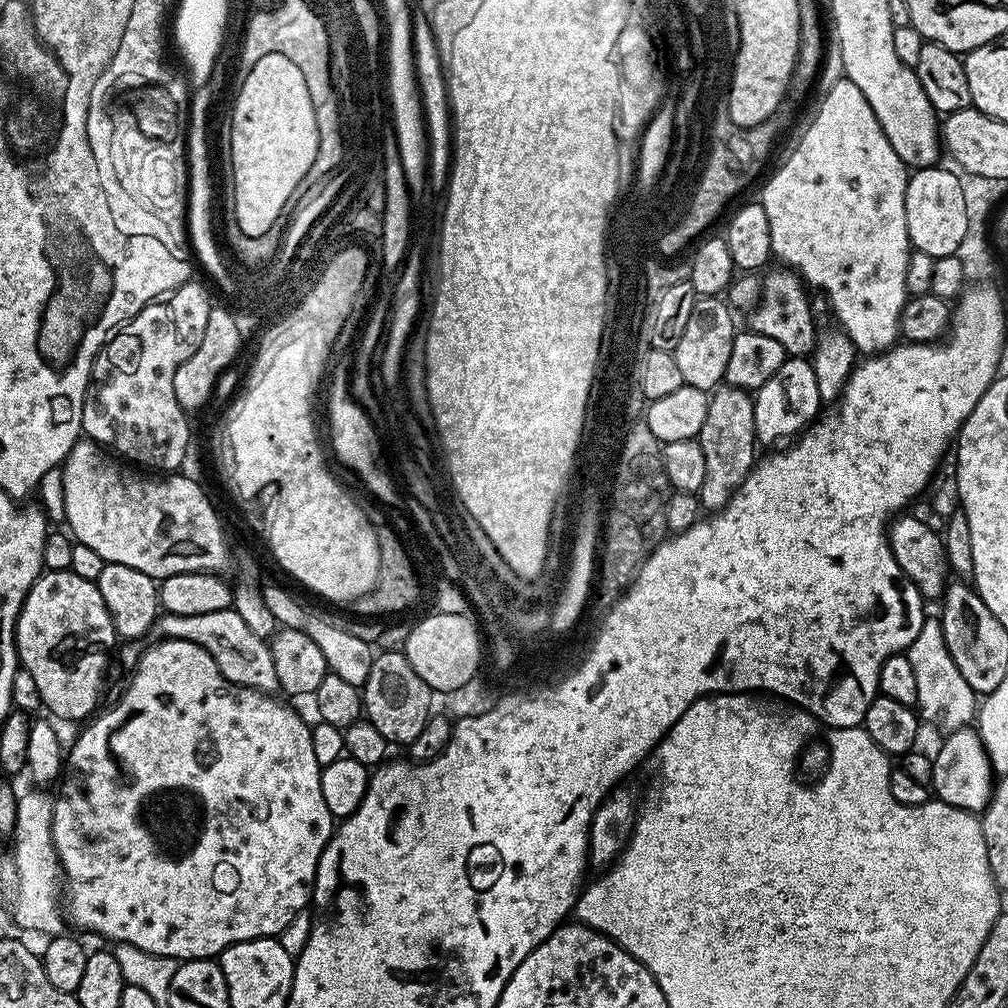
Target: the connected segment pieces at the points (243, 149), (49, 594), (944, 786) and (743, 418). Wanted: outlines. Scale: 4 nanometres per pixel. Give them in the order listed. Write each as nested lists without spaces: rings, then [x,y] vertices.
[[[270,58],[268,61],[261,61],[261,64],[254,72],[253,78],[248,78],[244,83],[244,92],[234,98],[234,106],[230,111],[233,118],[232,133],[230,134],[230,150],[232,151],[230,166],[232,166],[232,212],[236,215],[235,231],[242,236],[258,238],[258,234],[266,234],[274,222],[278,222],[286,206],[287,191],[293,192],[304,180],[309,177],[310,171],[317,167],[316,156],[321,155],[319,144],[319,130],[315,120],[315,108],[311,104],[310,90],[306,90],[306,78],[302,78],[302,73],[297,68],[292,68],[289,60],[282,58]]]
[[[70,570],[45,571],[36,579],[34,586],[30,586],[16,619],[16,655],[19,667],[30,670],[34,677],[38,694],[42,694],[43,707],[49,708],[58,719],[84,722],[101,707],[100,691],[104,688],[104,675],[108,672],[108,651],[115,644],[118,644],[118,637],[114,622],[102,602],[95,580],[78,578],[78,574]]]
[[[971,727],[959,728],[957,732],[947,733],[941,740],[944,741],[941,742],[940,749],[932,756],[930,788],[935,799],[967,812],[983,813],[992,801],[994,773],[979,732]]]
[[[721,386],[708,397],[706,422],[698,437],[706,458],[706,478],[700,491],[701,509],[715,514],[730,502],[758,459],[758,441],[754,430],[754,399],[745,389]]]

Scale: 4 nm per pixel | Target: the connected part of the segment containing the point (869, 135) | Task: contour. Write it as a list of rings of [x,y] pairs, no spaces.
[[[847,78],[839,79],[829,86],[828,93],[821,98],[808,129],[801,134],[800,141],[796,144],[796,149],[785,158],[784,165],[765,182],[764,189],[758,196],[758,203],[766,210],[766,219],[770,222],[770,246],[773,257],[777,261],[780,259],[784,263],[781,265],[795,272],[809,289],[817,288],[818,291],[824,292],[833,314],[836,315],[835,323],[840,331],[848,335],[857,353],[879,354],[888,351],[897,343],[901,335],[900,316],[903,314],[904,304],[910,299],[906,290],[906,266],[910,251],[906,230],[906,186],[910,169],[902,162],[902,158],[898,158],[898,154],[894,154],[890,138],[886,138],[874,110],[870,110],[870,102],[866,102],[866,94],[862,94],[862,90],[858,90],[858,86],[854,86],[854,82],[850,82]]]

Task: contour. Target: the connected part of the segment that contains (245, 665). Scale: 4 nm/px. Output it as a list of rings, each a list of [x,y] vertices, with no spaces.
[[[232,608],[214,610],[214,614],[170,614],[164,612],[154,625],[161,637],[170,640],[189,640],[214,658],[218,670],[230,682],[243,688],[256,688],[259,692],[275,693],[280,687],[278,674],[274,670],[274,658],[268,640],[258,638],[258,634],[250,631],[250,626],[242,622],[242,618]]]

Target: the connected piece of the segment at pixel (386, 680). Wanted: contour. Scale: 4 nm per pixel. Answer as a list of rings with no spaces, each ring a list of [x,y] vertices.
[[[403,651],[382,652],[375,657],[369,677],[362,687],[362,712],[382,733],[382,738],[388,740],[389,745],[411,746],[422,726],[426,726],[429,716],[433,715],[434,693],[430,686],[426,686],[426,682],[422,682],[422,678],[418,678],[418,674],[414,674],[414,666],[410,666]]]

